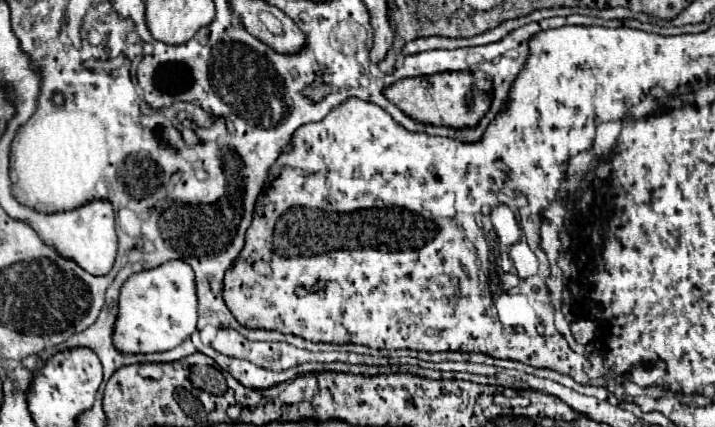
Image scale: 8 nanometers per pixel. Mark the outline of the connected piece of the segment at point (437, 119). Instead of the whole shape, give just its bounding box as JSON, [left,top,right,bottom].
[384,71,492,129]

